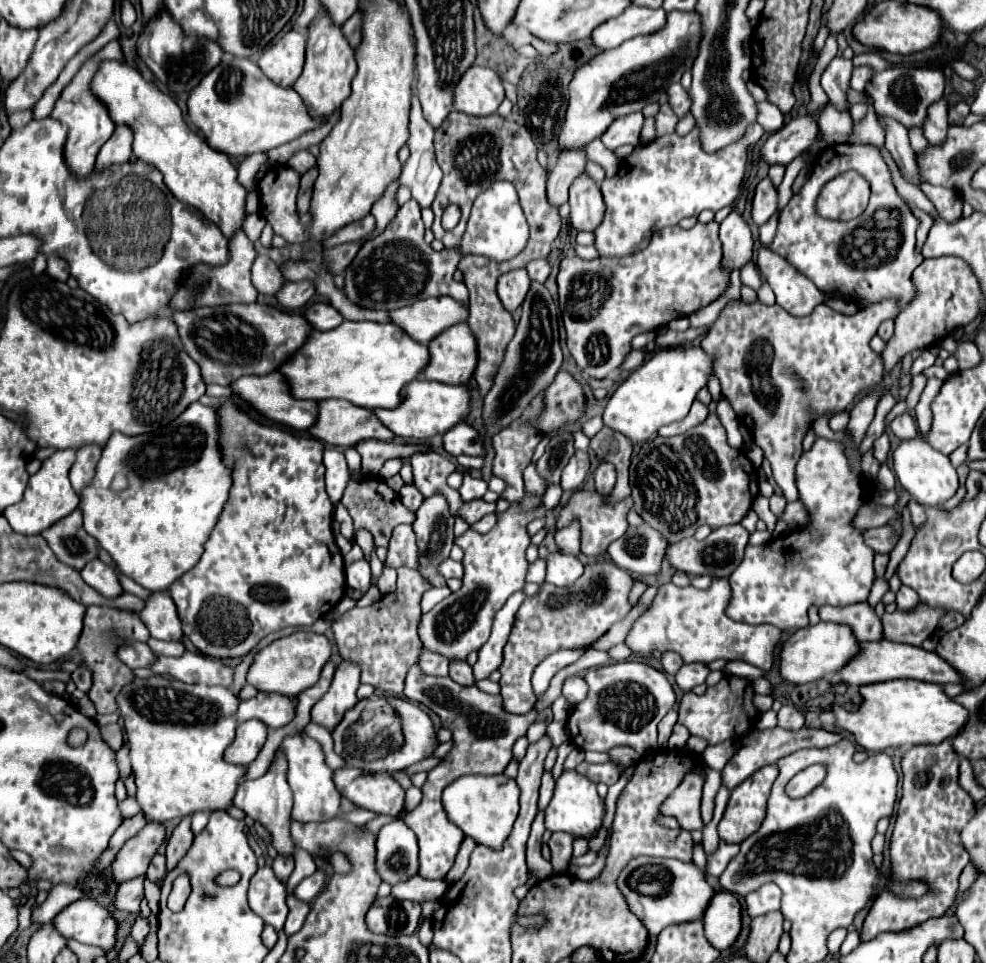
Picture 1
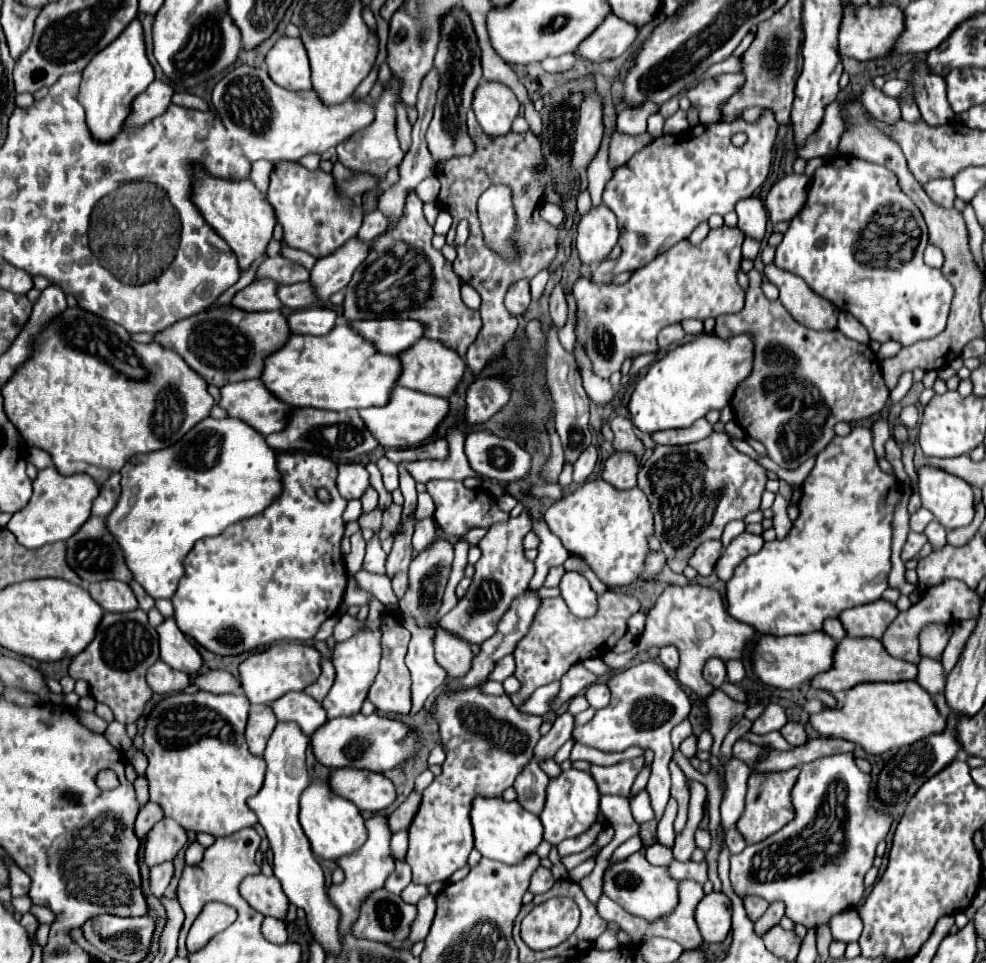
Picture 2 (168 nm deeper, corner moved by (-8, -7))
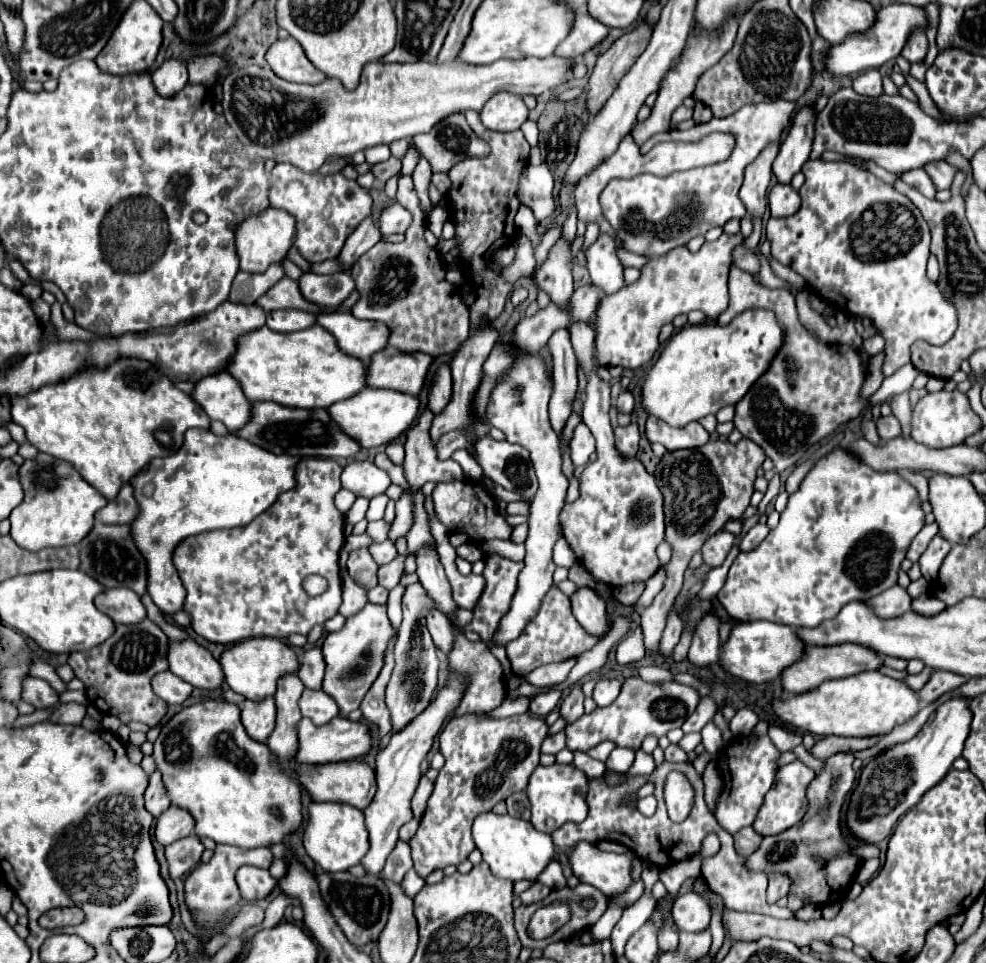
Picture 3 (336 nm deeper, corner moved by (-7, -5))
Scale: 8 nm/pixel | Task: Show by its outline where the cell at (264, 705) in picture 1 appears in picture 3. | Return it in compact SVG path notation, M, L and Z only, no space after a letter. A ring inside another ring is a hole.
M303 690L299 708L301 708L301 714L305 718L311 718L311 722L317 726L327 724L333 716L339 714L335 700L327 696L323 690Z

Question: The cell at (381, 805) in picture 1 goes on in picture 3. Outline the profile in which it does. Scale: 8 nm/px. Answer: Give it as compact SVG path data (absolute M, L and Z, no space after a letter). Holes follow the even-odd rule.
M363 760L333 762L333 764L325 764L325 766L303 764L303 766L297 766L297 778L309 790L313 800L317 800L317 802L345 802L345 804L355 806L357 810L365 810L377 792L375 790L377 788L375 770L369 768L369 764L365 764Z

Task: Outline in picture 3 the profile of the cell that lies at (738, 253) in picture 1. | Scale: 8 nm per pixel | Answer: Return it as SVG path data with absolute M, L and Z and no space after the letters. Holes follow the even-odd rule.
M771 144L745 170L745 182L743 182L741 190L739 190L739 198L745 204L747 216L751 220L761 218L765 214L765 208L767 208L765 194L767 194L769 180L771 180L771 164L773 164L777 152L779 152L779 144Z

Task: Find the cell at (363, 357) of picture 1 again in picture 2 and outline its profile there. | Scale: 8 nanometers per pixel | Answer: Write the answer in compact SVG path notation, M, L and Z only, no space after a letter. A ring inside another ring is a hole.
M338 322L324 336L290 334L286 344L266 358L260 380L272 396L294 408L310 406L320 410L360 410L384 406L398 374L398 356L378 354L370 342L358 338L346 322Z

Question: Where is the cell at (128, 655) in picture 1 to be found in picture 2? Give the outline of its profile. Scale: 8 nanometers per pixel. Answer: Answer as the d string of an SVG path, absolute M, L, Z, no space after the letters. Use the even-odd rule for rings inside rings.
M158 660L146 674L146 682L150 684L152 692L158 696L174 694L190 686L190 676L182 674L170 666L166 666L162 660Z

